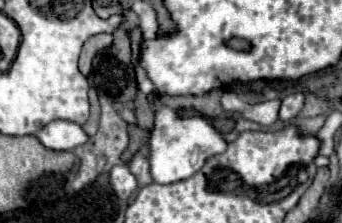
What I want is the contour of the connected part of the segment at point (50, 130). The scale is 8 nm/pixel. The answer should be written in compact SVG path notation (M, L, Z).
M67 120L49 122L47 126L43 126L43 130L39 130L37 138L51 150L73 150L89 140L79 124Z

